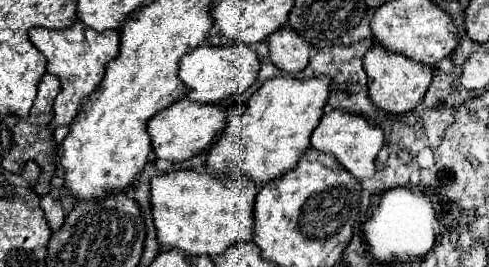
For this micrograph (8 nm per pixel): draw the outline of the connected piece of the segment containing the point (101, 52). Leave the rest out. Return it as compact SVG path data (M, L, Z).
M77 20L65 30L49 30L49 28L31 28L29 40L33 46L47 58L47 72L57 76L61 82L61 92L55 98L53 104L53 120L49 126L69 126L71 120L77 116L77 110L81 106L81 100L87 98L103 80L105 76L105 64L113 60L119 52L119 32L117 30L105 30L97 32Z

